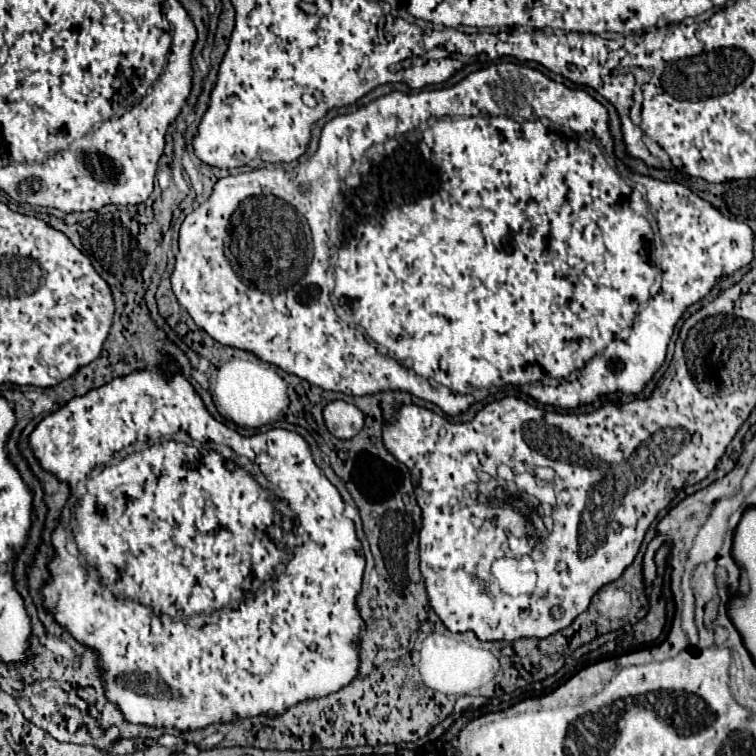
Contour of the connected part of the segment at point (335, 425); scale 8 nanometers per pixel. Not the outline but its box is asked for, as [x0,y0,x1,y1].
[324,401,364,439]

